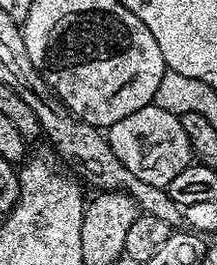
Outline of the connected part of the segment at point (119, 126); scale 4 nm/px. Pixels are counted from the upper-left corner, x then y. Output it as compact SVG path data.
M153 103L136 110L136 114L128 114L128 118L120 118L105 133L107 142L112 146L112 154L136 174L144 182L152 186L167 188L192 163L192 153L188 135L177 116L168 114L168 110L160 110Z

